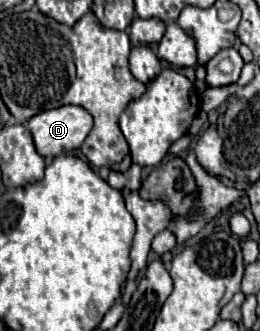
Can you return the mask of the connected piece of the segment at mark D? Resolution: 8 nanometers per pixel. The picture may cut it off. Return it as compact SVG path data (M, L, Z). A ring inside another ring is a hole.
M78 105L40 111L28 121L36 151L44 159L70 153L82 145L92 129L92 115Z

